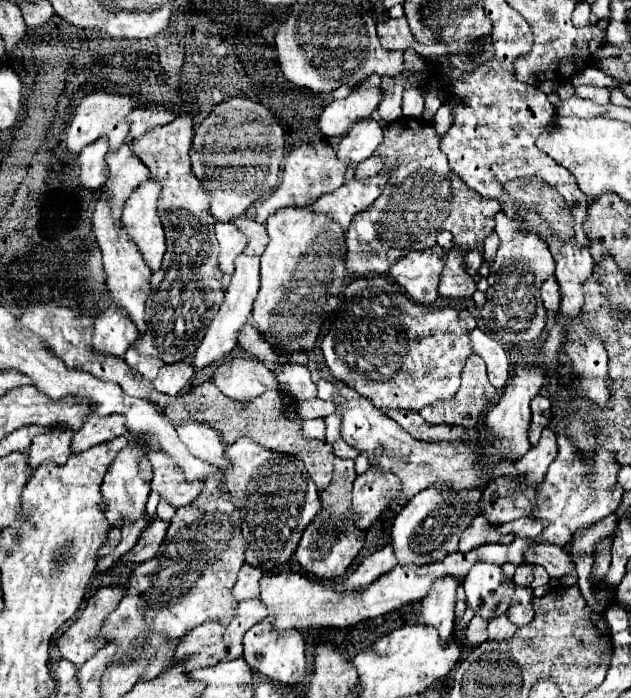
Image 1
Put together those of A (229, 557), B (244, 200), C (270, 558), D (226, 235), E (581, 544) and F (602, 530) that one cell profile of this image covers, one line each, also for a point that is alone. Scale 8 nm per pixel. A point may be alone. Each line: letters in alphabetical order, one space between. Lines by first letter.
A
B
C
D
E F

